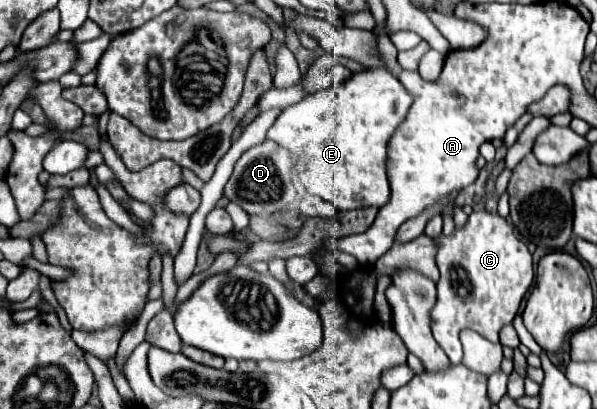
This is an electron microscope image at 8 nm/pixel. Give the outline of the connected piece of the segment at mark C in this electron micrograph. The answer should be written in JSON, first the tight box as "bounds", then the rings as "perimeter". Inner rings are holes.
{"bounds":[430,211,532,365],"perimeter":[[[474,211],[462,227],[456,227],[452,235],[440,233],[434,237],[434,243],[440,281],[436,283],[438,301],[430,313],[430,327],[452,365],[460,365],[464,357],[460,343],[462,329],[474,329],[484,333],[488,341],[500,343],[500,329],[512,323],[522,297],[532,285],[532,255],[514,227],[490,211]]]}

